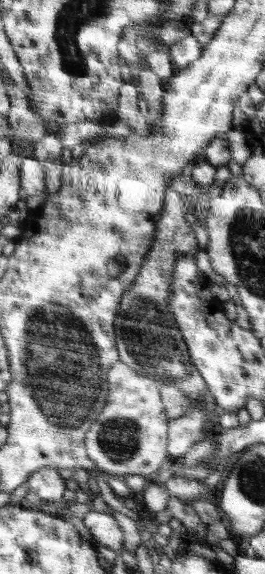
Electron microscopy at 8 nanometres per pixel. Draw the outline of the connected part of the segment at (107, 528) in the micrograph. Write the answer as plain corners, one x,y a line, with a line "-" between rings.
92,509
85,515
82,523
89,529
96,543
110,548
117,555
121,553
124,546
123,531
113,515
97,513

